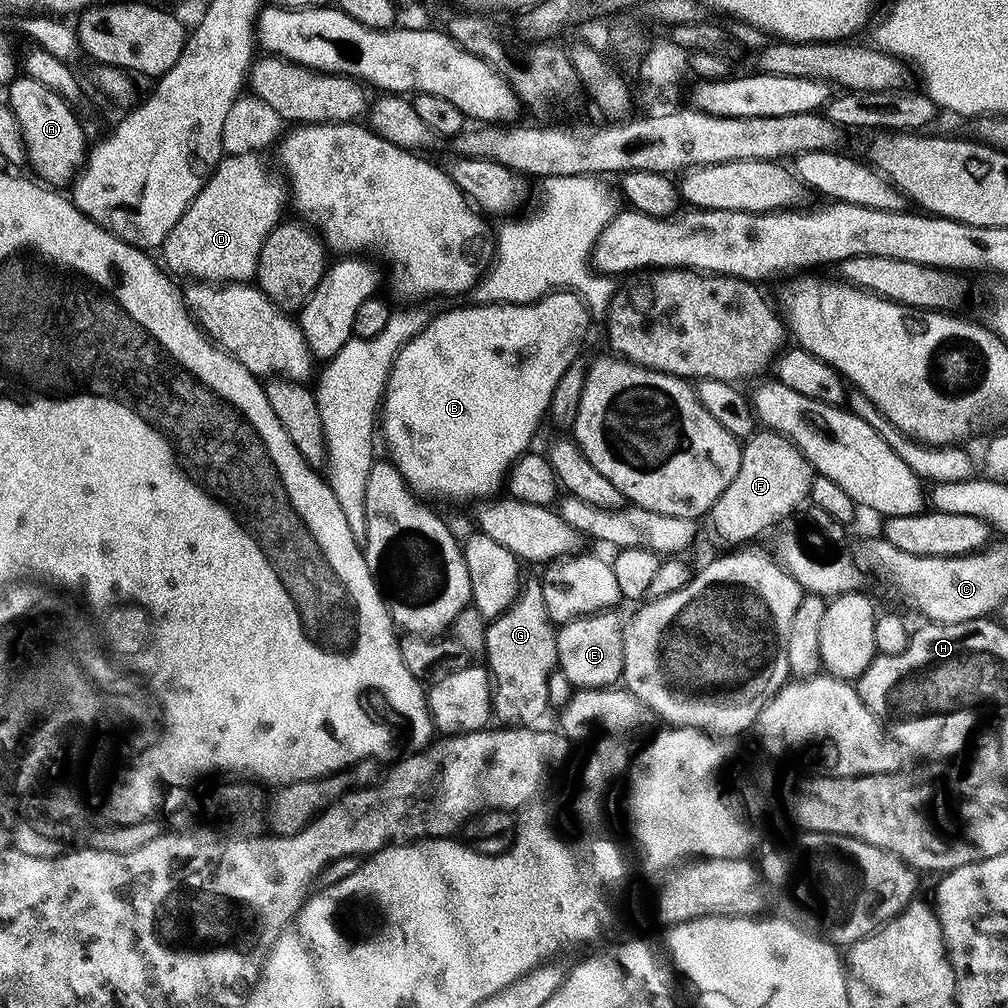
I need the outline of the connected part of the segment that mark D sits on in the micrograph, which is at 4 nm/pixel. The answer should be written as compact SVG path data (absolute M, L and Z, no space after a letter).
M255 151L234 153L225 155L215 165L214 171L201 186L200 193L189 202L182 218L178 218L163 242L162 264L173 277L189 276L187 279L192 282L219 285L242 284L255 277L262 242L281 219L280 207L286 204L286 188L281 177L275 171L268 172L267 166L258 157Z

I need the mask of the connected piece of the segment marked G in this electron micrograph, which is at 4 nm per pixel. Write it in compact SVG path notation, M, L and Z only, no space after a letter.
M534 578L527 584L528 581L517 591L509 608L485 630L483 659L492 678L492 715L509 728L539 725L544 711L550 708L547 683L558 668L557 625L548 617L540 580Z

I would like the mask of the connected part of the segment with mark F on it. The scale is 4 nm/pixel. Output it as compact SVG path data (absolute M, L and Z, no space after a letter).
M771 430L753 433L741 447L738 474L712 507L715 530L730 542L746 542L760 535L809 499L813 477L811 464L783 435Z

